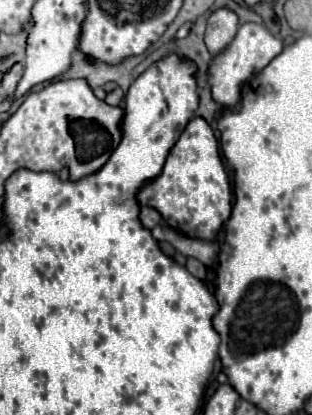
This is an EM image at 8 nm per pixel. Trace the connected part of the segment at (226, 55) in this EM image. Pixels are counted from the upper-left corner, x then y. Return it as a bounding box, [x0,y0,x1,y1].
[209,23,283,107]

